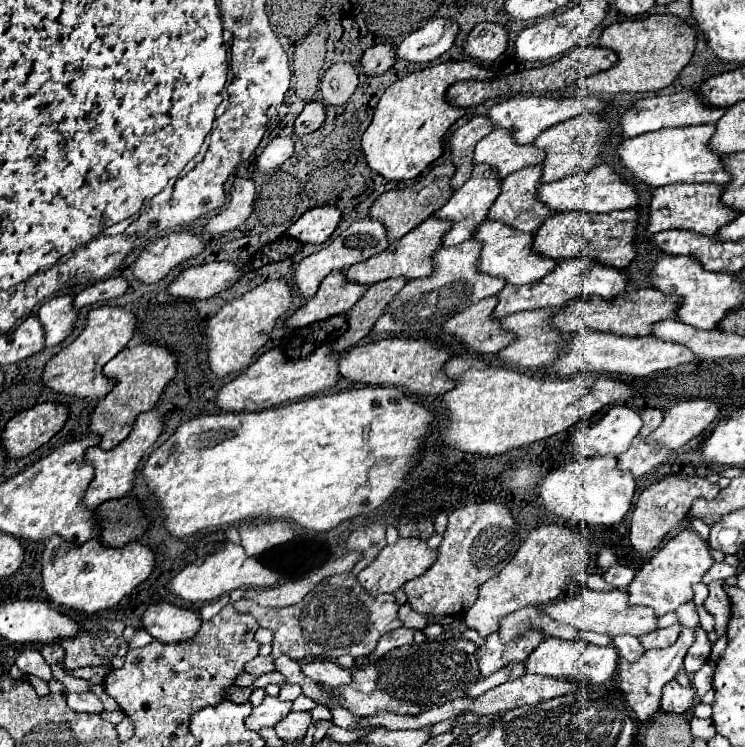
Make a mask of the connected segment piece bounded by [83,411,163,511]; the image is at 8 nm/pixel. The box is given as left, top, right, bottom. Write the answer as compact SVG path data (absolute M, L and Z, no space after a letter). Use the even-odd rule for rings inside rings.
M147 411L147 413L141 413L135 423L133 423L133 429L131 433L127 435L127 439L123 439L115 449L102 450L99 446L91 447L85 451L85 463L93 465L95 469L95 477L91 481L91 485L87 487L85 495L83 495L83 505L87 509L95 509L99 507L103 501L107 499L119 499L123 497L125 493L131 491L133 487L133 473L141 461L141 457L145 455L145 451L157 441L157 437L161 435L163 431L163 419L159 415L159 411Z

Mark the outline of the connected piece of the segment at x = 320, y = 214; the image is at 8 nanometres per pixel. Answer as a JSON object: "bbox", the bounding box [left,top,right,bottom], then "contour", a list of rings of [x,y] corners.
{"bbox":[285,205,341,245],"contour":[[[325,205],[325,207],[315,207],[305,211],[299,221],[295,221],[285,235],[297,239],[299,243],[307,245],[307,243],[323,243],[333,229],[337,227],[337,223],[341,221],[341,211],[333,205]]]}

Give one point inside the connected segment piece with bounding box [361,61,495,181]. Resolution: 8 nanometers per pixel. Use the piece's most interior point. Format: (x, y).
(406, 134)

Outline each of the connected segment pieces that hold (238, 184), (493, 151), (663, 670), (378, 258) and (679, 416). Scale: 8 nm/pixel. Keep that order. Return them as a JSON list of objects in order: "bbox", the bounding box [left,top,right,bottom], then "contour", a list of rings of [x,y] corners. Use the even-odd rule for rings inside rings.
[{"bbox":[203,177,255,235],"contour":[[[237,177],[233,181],[227,207],[207,221],[203,233],[207,233],[207,235],[225,233],[225,231],[239,227],[251,215],[253,201],[255,201],[255,183],[251,179]]]},{"bbox":[473,131,543,179],"contour":[[[493,131],[483,137],[473,151],[473,165],[485,163],[497,171],[497,177],[503,179],[513,171],[519,171],[529,165],[543,161],[543,155],[533,145],[519,145],[507,131]]]},{"bbox":[617,627,695,721],"contour":[[[683,627],[679,633],[679,639],[667,647],[667,649],[649,649],[637,663],[629,663],[625,659],[621,659],[617,663],[617,671],[619,671],[619,689],[625,693],[629,707],[637,713],[639,721],[647,721],[657,709],[659,709],[659,699],[661,699],[661,689],[665,683],[669,683],[681,669],[683,665],[683,657],[687,653],[687,649],[691,647],[695,639],[695,629]]]},{"bbox":[343,217,451,285],"contour":[[[429,217],[421,225],[417,225],[411,233],[407,233],[407,237],[401,237],[401,239],[393,241],[385,251],[369,257],[369,259],[365,259],[357,265],[351,265],[351,267],[343,269],[343,273],[349,281],[357,281],[361,285],[373,285],[373,283],[379,283],[379,281],[385,281],[385,279],[391,279],[391,277],[401,277],[401,279],[425,277],[433,271],[431,253],[435,253],[435,249],[441,247],[441,237],[449,227],[451,227],[449,221]]]},{"bbox":[651,399,719,449],"contour":[[[707,399],[681,401],[665,411],[663,423],[651,433],[651,443],[679,449],[683,443],[705,431],[717,413],[719,409]]]}]

